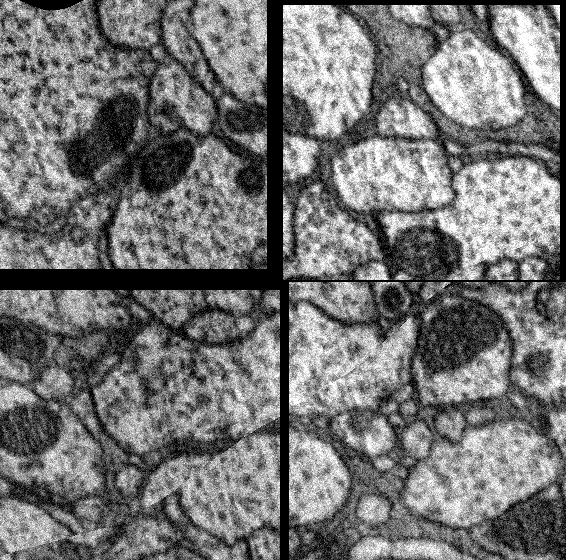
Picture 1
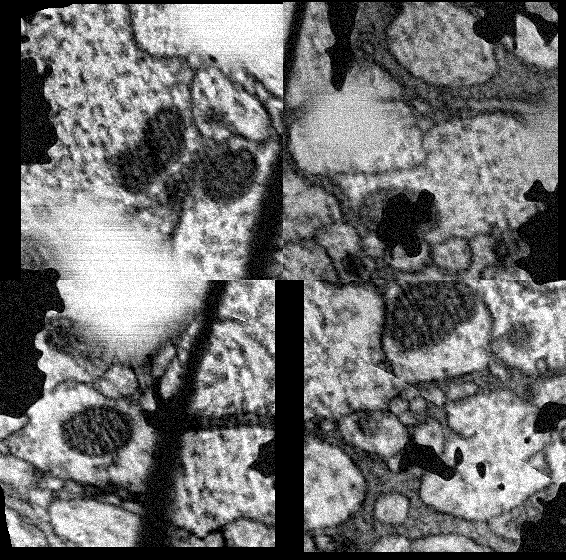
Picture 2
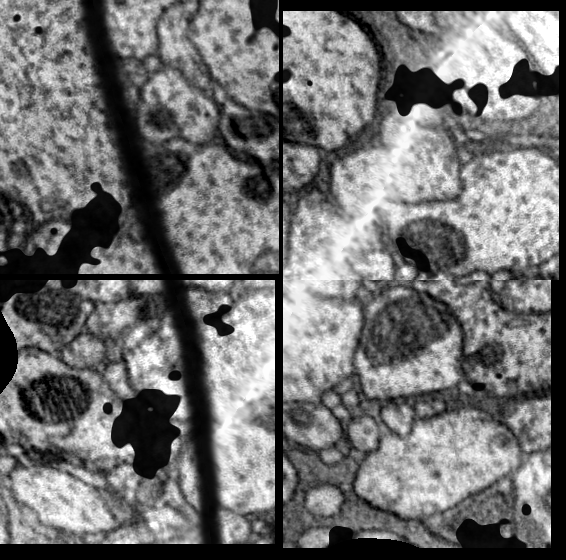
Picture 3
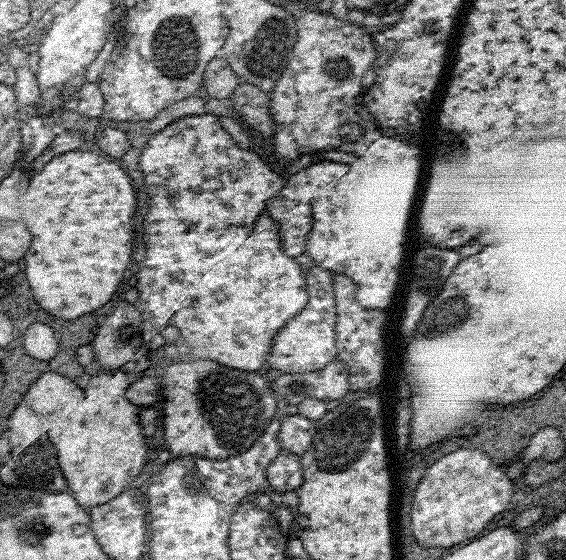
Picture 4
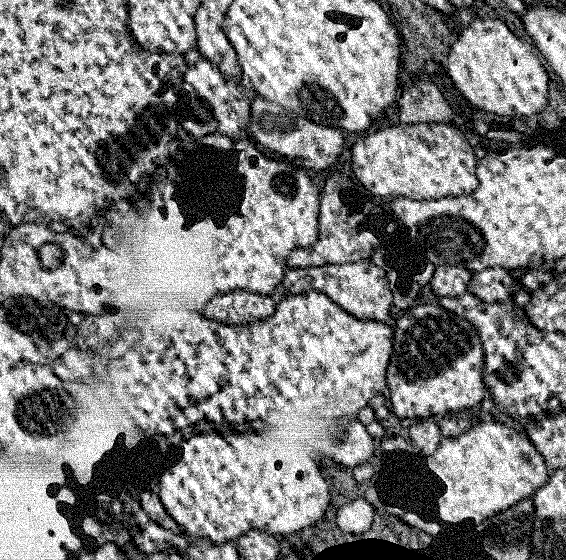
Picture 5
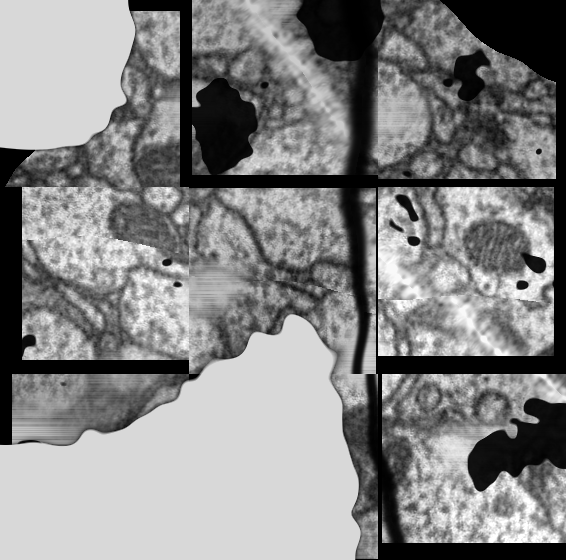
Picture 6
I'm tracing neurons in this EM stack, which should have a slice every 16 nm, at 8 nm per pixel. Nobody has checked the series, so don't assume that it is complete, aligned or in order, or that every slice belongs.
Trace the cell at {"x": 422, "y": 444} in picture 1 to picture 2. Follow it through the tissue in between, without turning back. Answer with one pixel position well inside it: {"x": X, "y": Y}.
{"x": 429, "y": 437}

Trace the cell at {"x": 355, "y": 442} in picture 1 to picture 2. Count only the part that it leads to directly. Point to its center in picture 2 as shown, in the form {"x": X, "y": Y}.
{"x": 381, "y": 434}

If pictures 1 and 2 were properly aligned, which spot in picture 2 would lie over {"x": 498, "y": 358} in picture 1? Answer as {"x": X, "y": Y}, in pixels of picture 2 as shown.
{"x": 478, "y": 331}

